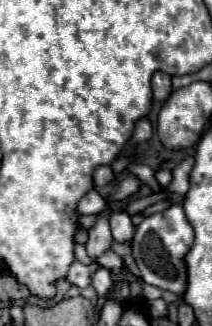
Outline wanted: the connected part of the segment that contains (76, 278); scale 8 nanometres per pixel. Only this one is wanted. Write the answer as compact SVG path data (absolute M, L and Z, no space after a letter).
M73 263L69 267L69 273L65 275L65 281L77 285L77 287L87 287L91 285L91 273L97 269L97 265L81 265L81 263Z

